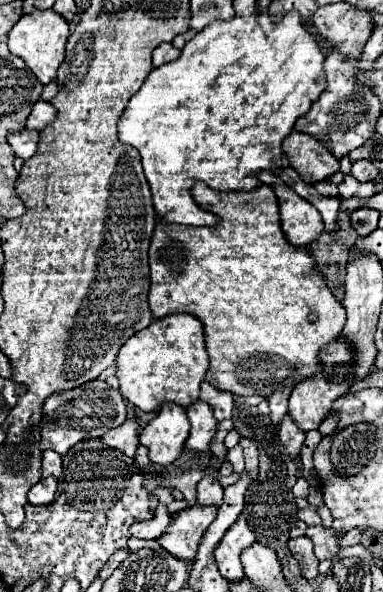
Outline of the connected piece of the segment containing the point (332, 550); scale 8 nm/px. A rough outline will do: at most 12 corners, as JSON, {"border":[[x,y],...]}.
{"border":[[311,526],[307,536],[319,560],[337,558],[341,534],[333,528]]}

